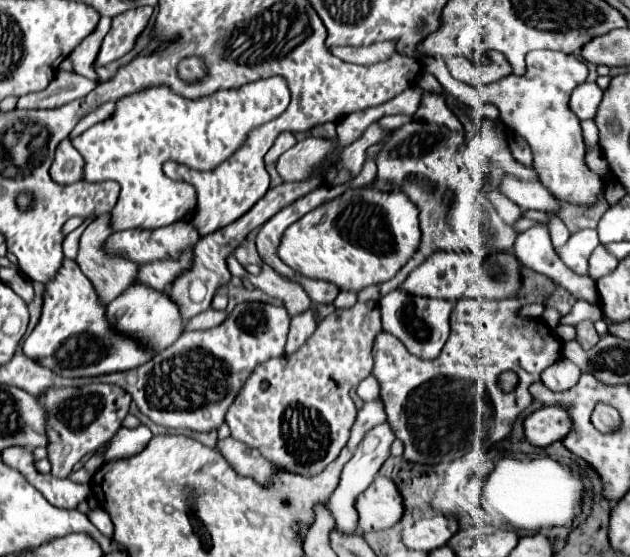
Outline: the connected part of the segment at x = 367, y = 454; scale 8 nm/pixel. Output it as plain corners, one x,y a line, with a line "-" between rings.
381,423
377,427
373,427
365,437
363,441
357,445
351,461
343,467
343,473
341,473
341,481
337,485
337,489
333,491
331,499
329,499
329,507
335,515
335,521
337,521
337,529
343,531
343,533
355,533
355,527
357,527
357,511
355,511
355,499
361,491
365,491
371,481
375,479
377,471
381,469
381,465
385,463
385,459
389,457
389,449
391,449
391,443
395,441
395,435
393,435
393,429
389,427
389,423

